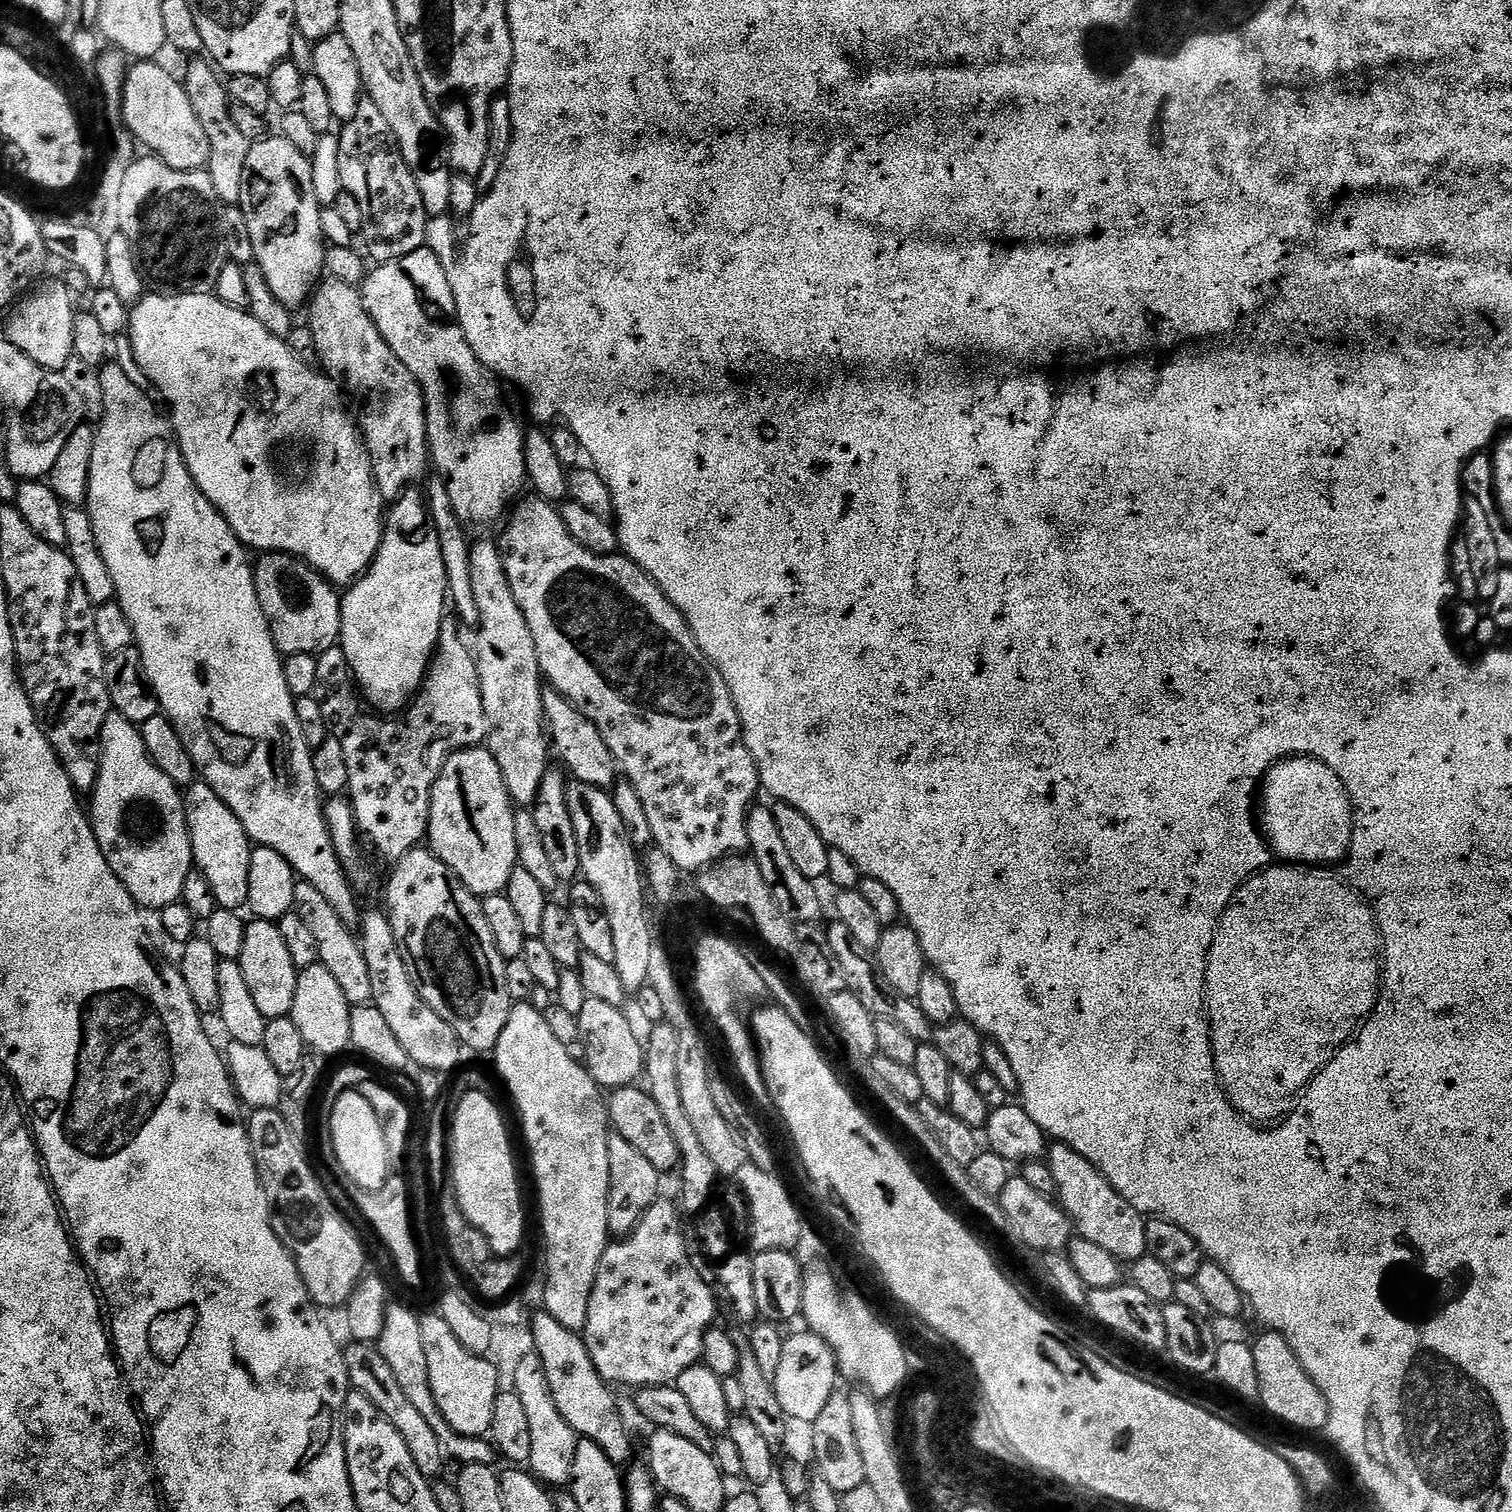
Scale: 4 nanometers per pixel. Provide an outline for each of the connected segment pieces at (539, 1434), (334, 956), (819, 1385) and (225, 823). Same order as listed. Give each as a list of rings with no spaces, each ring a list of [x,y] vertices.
[[[531,1350],[521,1355],[513,1368],[515,1373],[513,1392],[518,1394],[522,1407],[530,1421],[530,1434],[532,1435],[532,1449],[527,1467],[533,1476],[545,1486],[562,1484],[568,1486],[571,1482],[571,1470],[574,1467],[574,1456],[578,1437],[576,1431],[558,1414],[558,1406],[554,1406],[554,1398],[550,1394],[550,1386],[546,1382],[546,1370],[540,1361],[540,1355]]]
[[[300,882],[296,885],[296,902],[294,910],[306,922],[306,926],[312,931],[314,939],[318,942],[318,954],[320,955],[320,964],[330,970],[330,975],[338,982],[338,987],[342,994],[346,994],[346,1002],[349,1006],[368,1006],[373,1003],[372,987],[370,986],[370,969],[366,966],[366,954],[362,954],[357,933],[338,918],[338,914],[314,890],[314,886]]]
[[[809,1331],[787,1337],[783,1343],[782,1362],[775,1383],[778,1402],[782,1402],[782,1410],[786,1410],[789,1421],[801,1420],[808,1426],[822,1414],[826,1402],[830,1402],[832,1393],[837,1391],[836,1356],[826,1341]]]
[[[197,782],[187,789],[184,809],[192,839],[192,859],[195,867],[210,882],[217,905],[233,910],[243,909],[248,903],[250,858],[254,844],[248,839],[242,822],[238,822],[230,806],[218,798],[216,791],[203,782]]]

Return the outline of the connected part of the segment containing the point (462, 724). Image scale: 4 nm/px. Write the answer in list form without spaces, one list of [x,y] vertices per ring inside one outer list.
[[[445,618],[442,622],[440,643],[436,646],[431,664],[428,665],[428,675],[414,697],[416,712],[405,711],[399,718],[385,718],[365,707],[358,695],[358,685],[346,662],[343,648],[334,647],[316,657],[318,674],[311,696],[318,702],[318,706],[322,706],[322,718],[328,727],[329,737],[340,743],[342,754],[346,754],[346,796],[351,803],[359,835],[367,843],[369,840],[373,850],[382,859],[388,860],[387,862],[402,859],[408,851],[425,839],[428,831],[428,803],[432,800],[432,787],[442,766],[450,759],[452,753],[460,752],[464,748],[477,747],[485,739],[488,730],[482,706],[482,686],[476,665],[477,657],[473,649],[471,652],[460,641],[456,626],[458,627],[457,621],[452,618]]]

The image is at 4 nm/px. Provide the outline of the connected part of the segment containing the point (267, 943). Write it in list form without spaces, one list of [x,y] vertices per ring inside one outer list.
[[[253,919],[246,927],[246,938],[242,942],[242,954],[238,963],[254,1003],[267,1020],[282,1018],[291,1013],[294,990],[298,986],[298,970],[290,959],[290,950],[286,950],[279,923]]]

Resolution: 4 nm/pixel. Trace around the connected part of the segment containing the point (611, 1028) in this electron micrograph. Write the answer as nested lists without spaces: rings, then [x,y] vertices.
[[[588,998],[582,1005],[582,1014],[576,1018],[578,1030],[582,1030],[583,1063],[592,1075],[592,1081],[601,1089],[625,1088],[627,1084],[636,1084],[644,1075],[646,1048],[634,1038],[627,1016],[624,1008],[615,1008],[610,1002],[601,1002],[598,998]]]

